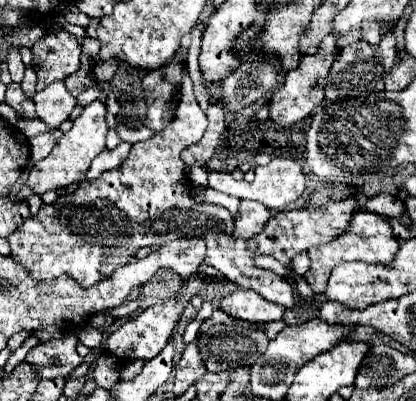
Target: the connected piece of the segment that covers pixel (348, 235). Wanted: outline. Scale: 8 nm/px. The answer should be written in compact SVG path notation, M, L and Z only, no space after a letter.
M357 210L349 222L347 232L339 234L337 238L333 238L329 244L323 246L315 246L309 250L309 258L311 258L311 268L305 276L305 280L309 282L311 290L315 294L323 294L325 286L327 286L327 278L331 274L331 270L345 260L363 260L369 264L389 264L395 258L399 244L395 242L395 236L391 232L391 226L387 224L387 218L373 214L373 212L365 212L365 210Z

